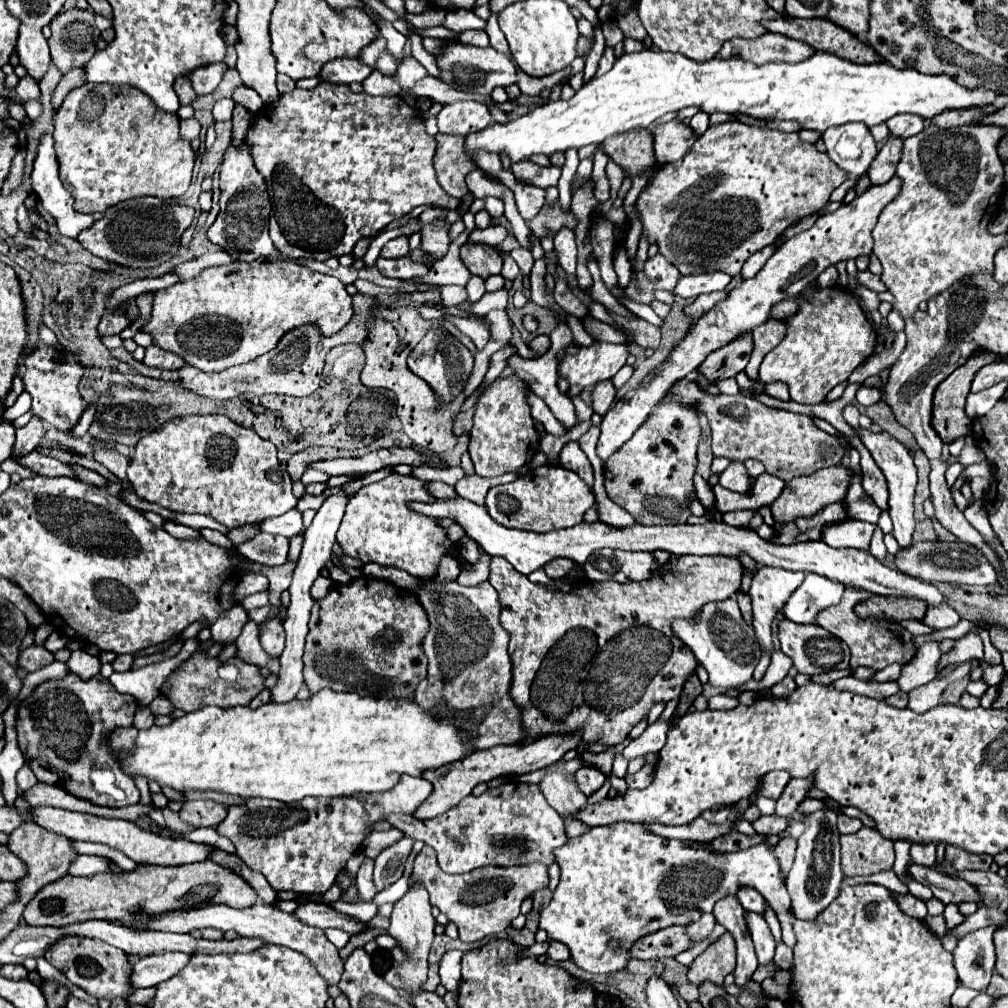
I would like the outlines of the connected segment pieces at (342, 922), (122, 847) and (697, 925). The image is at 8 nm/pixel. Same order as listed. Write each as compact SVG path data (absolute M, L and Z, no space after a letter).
M305 901L297 909L297 919L303 921L305 925L319 927L319 929L327 929L327 927L343 929L349 935L359 935L361 931L369 929L369 925L363 923L363 921L357 921L357 919L353 919L349 915L343 915L343 913L331 909L325 903L311 903L311 901Z
M31 807L31 821L37 823L39 827L59 833L67 839L77 839L77 841L91 841L91 843L103 843L113 849L123 851L129 859L141 861L141 863L151 863L151 865L163 865L163 867L177 867L177 865L187 865L187 863L199 863L209 857L213 851L211 845L203 843L191 843L185 839L169 839L151 831L139 829L135 823L123 821L123 819L103 819L87 813L75 813L75 811L65 811L65 809L55 809L55 807Z
M703 913L703 917L701 917L699 921L691 923L691 925L685 927L685 929L687 929L687 933L691 935L693 945L697 945L699 941L703 941L703 939L713 931L713 927L715 927L715 917L713 917L711 913Z

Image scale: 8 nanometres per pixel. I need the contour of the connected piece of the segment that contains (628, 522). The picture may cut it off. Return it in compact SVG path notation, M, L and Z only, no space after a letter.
M603 469L595 471L595 483L593 483L593 489L595 489L595 497L597 497L597 511L599 511L599 517L605 525L609 527L615 527L615 529L625 529L625 527L631 527L635 525L635 519L631 517L631 513L627 513L623 507L619 507L617 503L613 503L607 493L605 493L605 479L603 479Z

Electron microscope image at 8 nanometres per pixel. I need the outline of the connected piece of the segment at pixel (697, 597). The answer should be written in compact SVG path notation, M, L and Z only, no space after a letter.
M683 555L669 563L669 567L671 571L651 577L651 581L591 581L575 585L573 593L553 593L545 585L531 583L525 575L515 573L515 569L511 569L503 557L491 559L489 583L499 593L501 625L511 635L511 695L515 703L523 707L521 721L529 739L549 733L583 731L581 743L617 745L657 701L669 701L681 695L683 683L691 673L695 673L697 661L671 633L671 621L675 617L693 617L707 601L721 601L737 593L745 567L737 557L723 555Z

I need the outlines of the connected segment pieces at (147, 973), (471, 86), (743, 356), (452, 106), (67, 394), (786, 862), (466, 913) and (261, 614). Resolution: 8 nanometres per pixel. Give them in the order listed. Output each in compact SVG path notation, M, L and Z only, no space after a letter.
M163 953L163 955L149 955L149 957L139 957L133 961L131 975L129 975L129 985L133 989L141 987L155 987L173 973L179 973L183 965L187 965L191 955L185 953Z
M453 43L453 45L447 45L441 57L437 57L437 63L441 69L441 79L459 91L489 95L495 87L509 87L517 83L517 65L513 63L511 57L497 53L493 47L479 49L479 47L467 47L461 43Z
M747 333L747 337L739 337L735 339L735 343L731 341L731 345L725 345L723 349L711 353L703 361L703 365L699 365L697 373L703 375L707 383L717 383L721 379L735 377L739 371L745 369L751 349L753 349L753 341L751 335Z
M455 101L447 103L437 115L440 133L469 135L485 129L491 123L489 109L477 101Z
M39 343L23 361L23 391L31 395L31 411L45 423L67 431L71 429L79 417L85 411L83 399L79 395L79 381L83 377L83 369L77 363L71 361L61 361L61 353L71 353L63 345L43 345Z
M793 837L781 839L779 845L773 849L773 853L775 853L777 861L779 861L779 867L781 867L781 877L783 877L783 881L785 881L785 877L787 877L791 865L793 865L795 849L797 849L797 845L795 845L795 839L793 839Z
M425 845L413 863L409 887L423 885L429 893L429 901L441 913L445 913L459 929L459 939L465 943L481 941L487 935L505 931L511 921L520 914L521 901L533 895L537 889L547 887L549 875L543 863L527 863L515 867L479 867L465 875L443 873L435 861L435 851Z
M270 606L262 607L262 608L256 608L248 611L250 619L256 622L257 625L262 623L266 618L267 615L271 612L271 610L277 611L278 614L281 613L283 610L282 606L279 606L278 608L271 608Z

